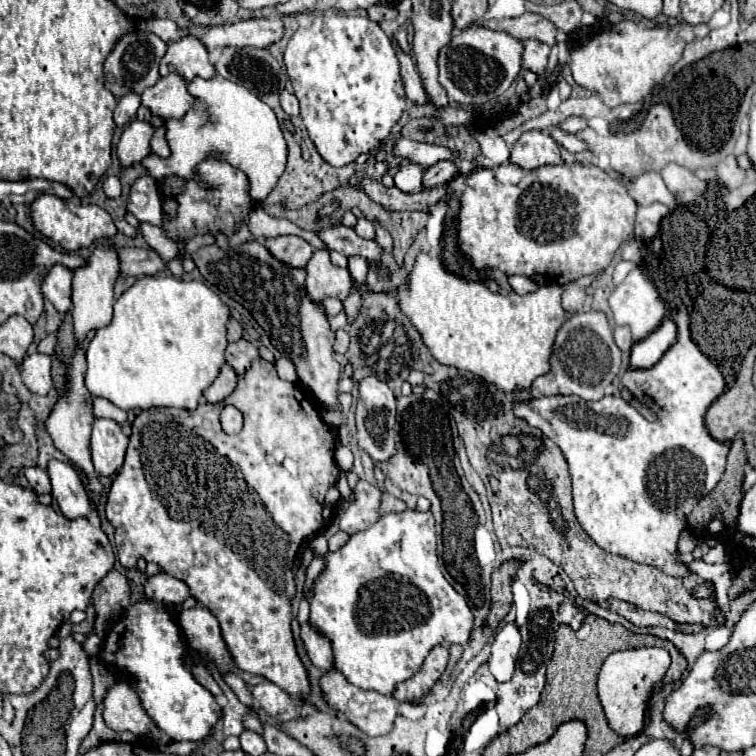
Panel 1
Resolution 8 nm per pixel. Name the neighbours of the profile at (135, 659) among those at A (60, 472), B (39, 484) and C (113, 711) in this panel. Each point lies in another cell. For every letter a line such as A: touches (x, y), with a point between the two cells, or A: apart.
A: apart
B: apart
C: touches (146, 711)

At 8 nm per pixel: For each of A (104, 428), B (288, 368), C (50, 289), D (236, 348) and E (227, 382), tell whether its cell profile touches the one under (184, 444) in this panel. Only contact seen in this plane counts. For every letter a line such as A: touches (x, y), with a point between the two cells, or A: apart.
A: touches (124, 454)
B: touches (281, 378)
C: apart
D: touches (248, 367)
E: touches (226, 397)

